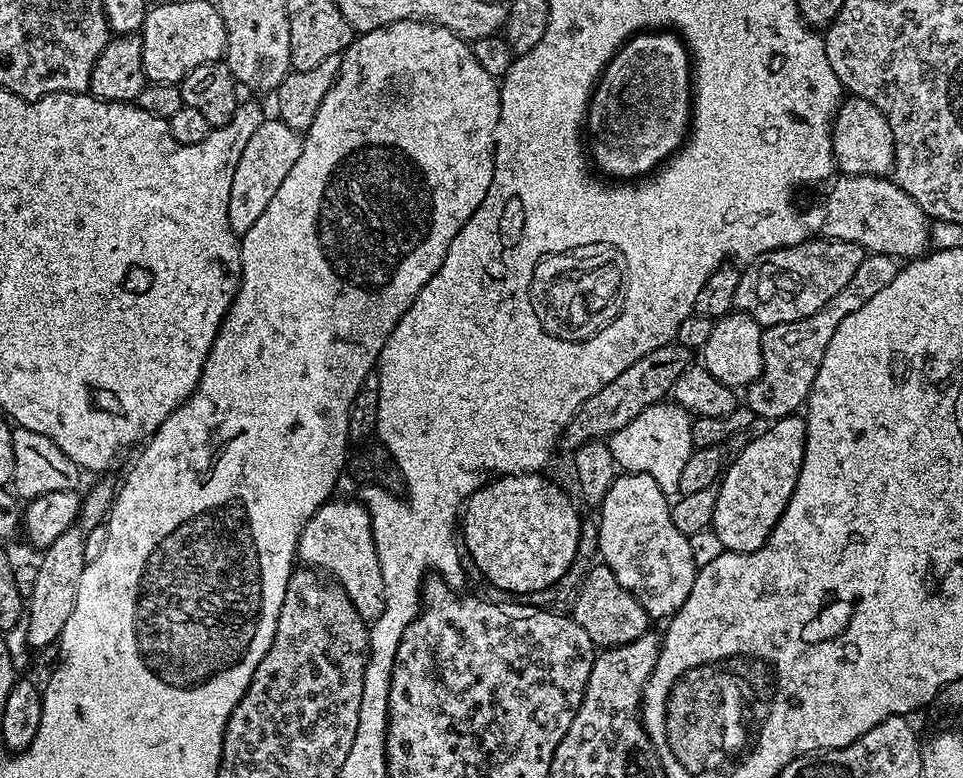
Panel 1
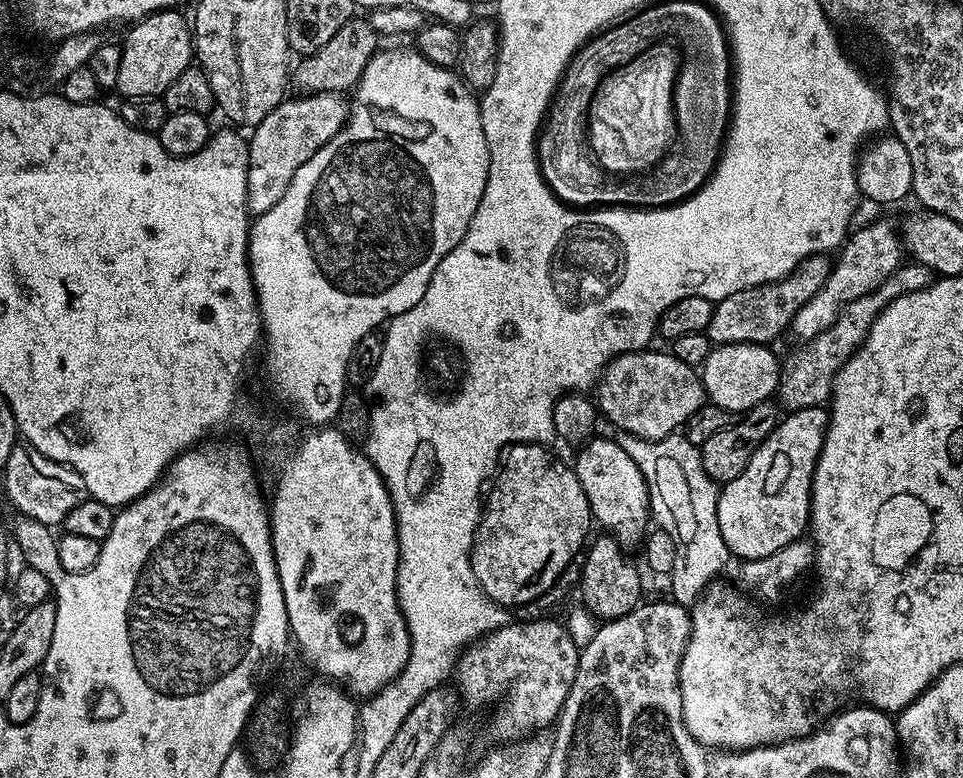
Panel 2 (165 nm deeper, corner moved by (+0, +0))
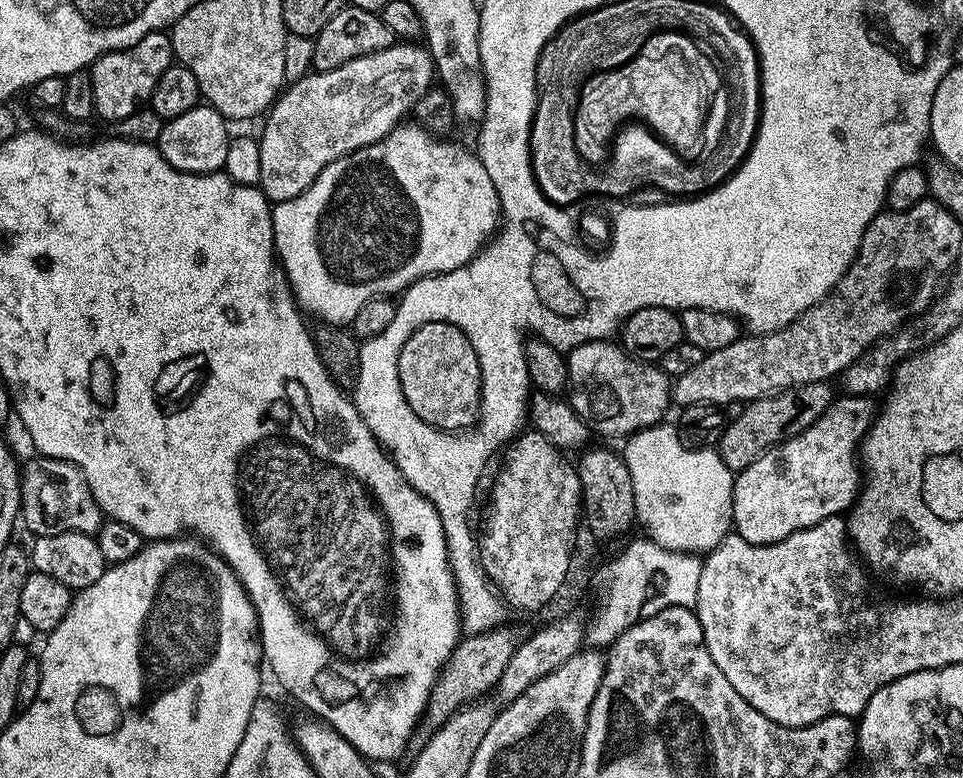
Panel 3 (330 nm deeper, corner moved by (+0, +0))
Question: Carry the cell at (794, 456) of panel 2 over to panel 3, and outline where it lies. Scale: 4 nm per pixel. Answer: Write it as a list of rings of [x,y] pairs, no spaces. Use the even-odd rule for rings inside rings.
[[[847,394],[841,395],[840,397],[833,399],[832,405],[828,407],[824,413],[822,414],[822,418],[818,418],[818,422],[814,422],[814,426],[810,426],[806,430],[802,430],[802,434],[798,434],[797,436],[791,436],[790,439],[784,440],[780,444],[775,444],[771,450],[769,450],[766,454],[762,454],[762,458],[758,458],[758,462],[754,462],[750,466],[746,466],[743,468],[741,472],[738,473],[738,475],[733,479],[732,481],[732,511],[734,513],[734,532],[735,535],[741,536],[742,538],[746,538],[746,542],[750,542],[751,544],[773,544],[774,542],[778,542],[782,538],[790,538],[790,534],[794,534],[798,530],[806,530],[807,528],[814,527],[818,522],[822,522],[826,518],[830,518],[831,516],[839,516],[841,514],[847,513],[849,509],[851,509],[852,505],[856,503],[856,498],[860,494],[860,489],[862,487],[862,464],[861,461],[858,459],[858,449],[864,439],[864,435],[868,432],[868,427],[872,425],[873,420],[876,418],[876,414],[878,411],[877,405],[872,405],[873,402],[869,397],[867,396],[849,396]]]

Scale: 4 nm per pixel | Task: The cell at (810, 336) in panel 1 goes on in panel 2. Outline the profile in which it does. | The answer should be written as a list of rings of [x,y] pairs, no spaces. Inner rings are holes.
[[[904,262],[873,292],[847,304],[829,328],[822,330],[812,340],[796,346],[800,348],[794,349],[788,357],[783,357],[780,366],[779,403],[788,410],[818,408],[827,405],[832,395],[832,383],[836,381],[838,370],[856,353],[880,311],[890,302],[894,302],[894,298],[902,298],[902,294],[922,290],[927,284],[931,284],[933,279],[934,274],[924,264]]]

